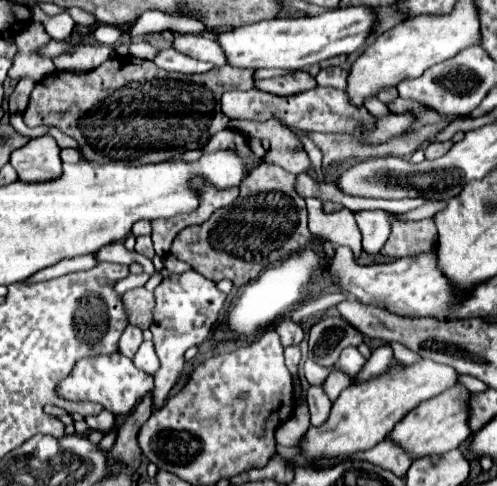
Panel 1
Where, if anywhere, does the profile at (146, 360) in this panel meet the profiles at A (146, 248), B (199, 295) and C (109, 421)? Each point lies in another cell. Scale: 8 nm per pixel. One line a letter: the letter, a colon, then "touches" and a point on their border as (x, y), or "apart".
A: apart
B: touches (157, 356)
C: apart

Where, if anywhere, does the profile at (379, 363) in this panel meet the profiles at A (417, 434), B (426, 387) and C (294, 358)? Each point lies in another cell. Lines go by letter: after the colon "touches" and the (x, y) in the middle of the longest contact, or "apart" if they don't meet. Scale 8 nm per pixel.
A: apart
B: touches (375, 375)
C: apart

